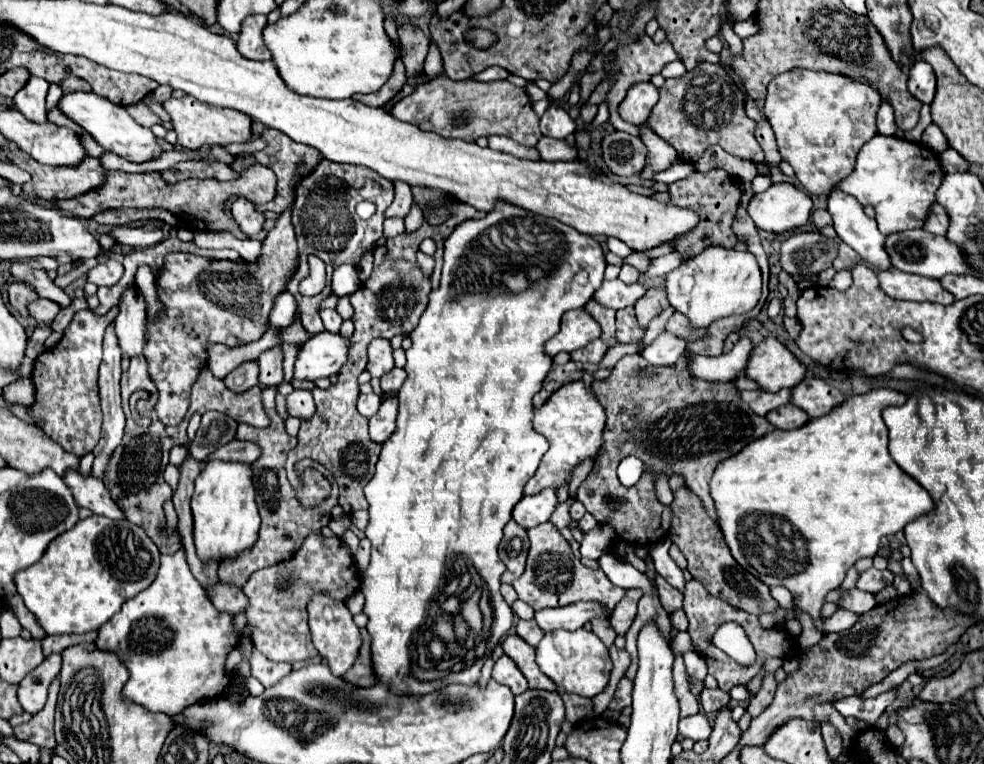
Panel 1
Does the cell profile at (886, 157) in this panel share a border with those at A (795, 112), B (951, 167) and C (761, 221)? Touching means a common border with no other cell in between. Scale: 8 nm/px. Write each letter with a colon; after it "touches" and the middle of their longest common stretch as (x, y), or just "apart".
A: touches (855, 161)
B: touches (942, 164)
C: apart

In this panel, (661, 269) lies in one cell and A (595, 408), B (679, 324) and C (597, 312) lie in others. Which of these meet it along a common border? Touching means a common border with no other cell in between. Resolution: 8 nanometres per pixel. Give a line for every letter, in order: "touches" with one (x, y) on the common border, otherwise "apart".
A: apart
B: apart
C: apart

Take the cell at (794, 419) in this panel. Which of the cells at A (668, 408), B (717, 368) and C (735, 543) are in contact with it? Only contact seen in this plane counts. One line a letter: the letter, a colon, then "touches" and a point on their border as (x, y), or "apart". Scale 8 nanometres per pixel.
A: touches (770, 422)
B: apart
C: touches (795, 429)

